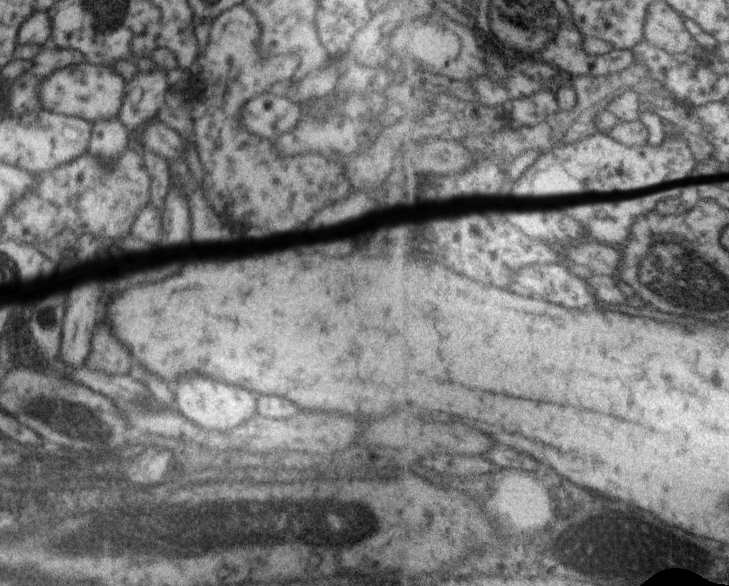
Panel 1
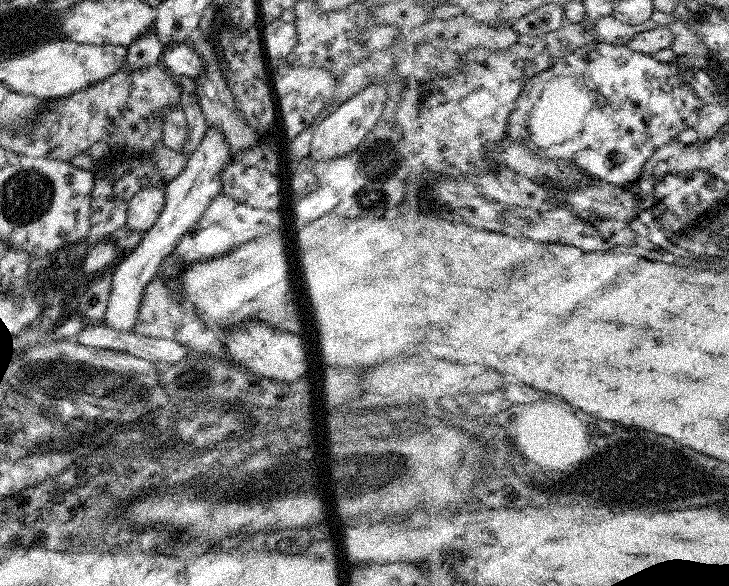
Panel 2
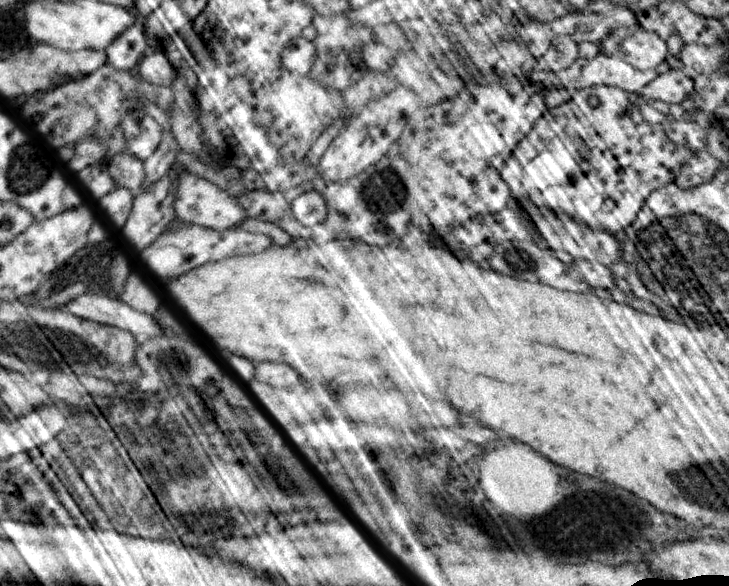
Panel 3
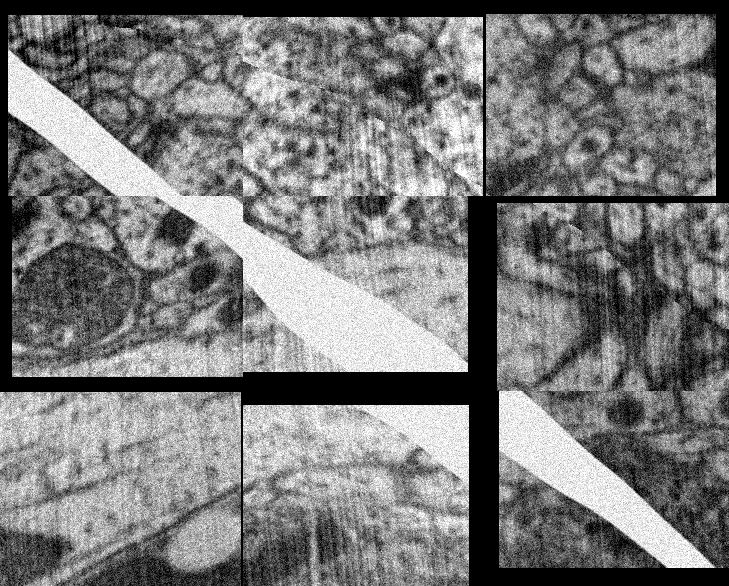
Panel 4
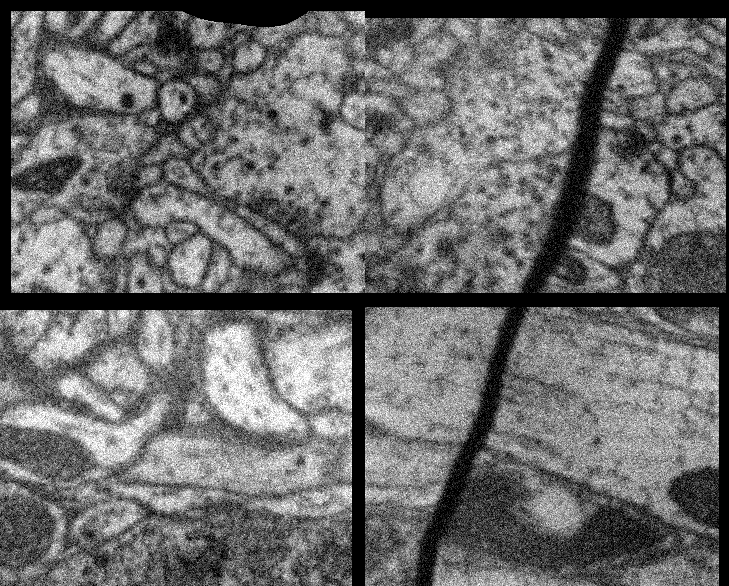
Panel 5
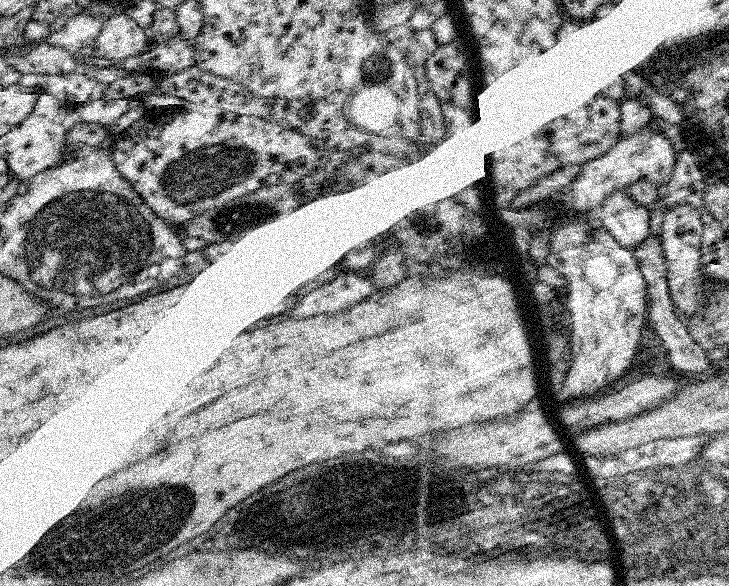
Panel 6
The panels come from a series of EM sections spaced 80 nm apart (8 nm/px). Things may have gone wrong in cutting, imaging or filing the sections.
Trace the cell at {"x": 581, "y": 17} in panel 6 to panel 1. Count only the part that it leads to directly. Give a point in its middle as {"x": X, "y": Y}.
{"x": 105, "y": 139}

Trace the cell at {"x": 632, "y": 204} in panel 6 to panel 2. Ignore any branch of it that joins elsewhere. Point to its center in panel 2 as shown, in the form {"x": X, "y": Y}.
{"x": 143, "y": 208}

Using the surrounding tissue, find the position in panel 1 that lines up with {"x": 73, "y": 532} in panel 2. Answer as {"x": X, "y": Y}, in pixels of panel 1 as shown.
{"x": 11, "y": 566}

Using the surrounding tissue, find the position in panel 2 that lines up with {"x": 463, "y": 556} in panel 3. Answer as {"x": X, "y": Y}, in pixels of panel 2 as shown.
{"x": 502, "y": 511}

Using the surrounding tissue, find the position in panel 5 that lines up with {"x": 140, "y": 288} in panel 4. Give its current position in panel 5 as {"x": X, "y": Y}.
{"x": 637, "y": 279}

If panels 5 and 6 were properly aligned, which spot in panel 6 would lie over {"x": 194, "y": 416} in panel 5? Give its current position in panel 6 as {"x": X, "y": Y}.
{"x": 658, "y": 373}

